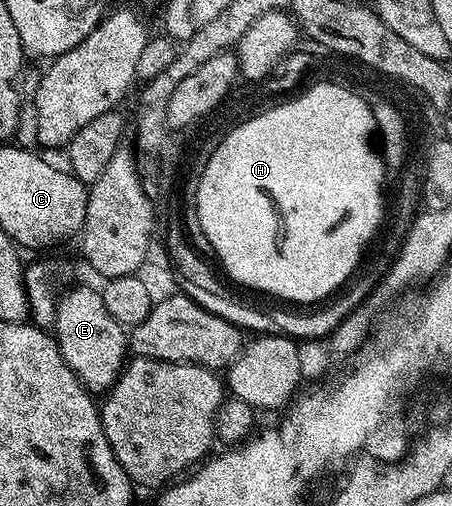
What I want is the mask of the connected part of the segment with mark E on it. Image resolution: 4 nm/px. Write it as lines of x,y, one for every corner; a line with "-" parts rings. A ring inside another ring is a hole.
76,286
68,295
66,294
56,303
56,320
54,323
56,346
62,352
66,364
75,372
76,377
79,378
84,387
92,392
97,392
96,390
106,392
115,384
117,376
126,365
124,353
127,355
130,347
126,337
125,327
119,326
108,315
103,293
99,289
91,290
88,286

